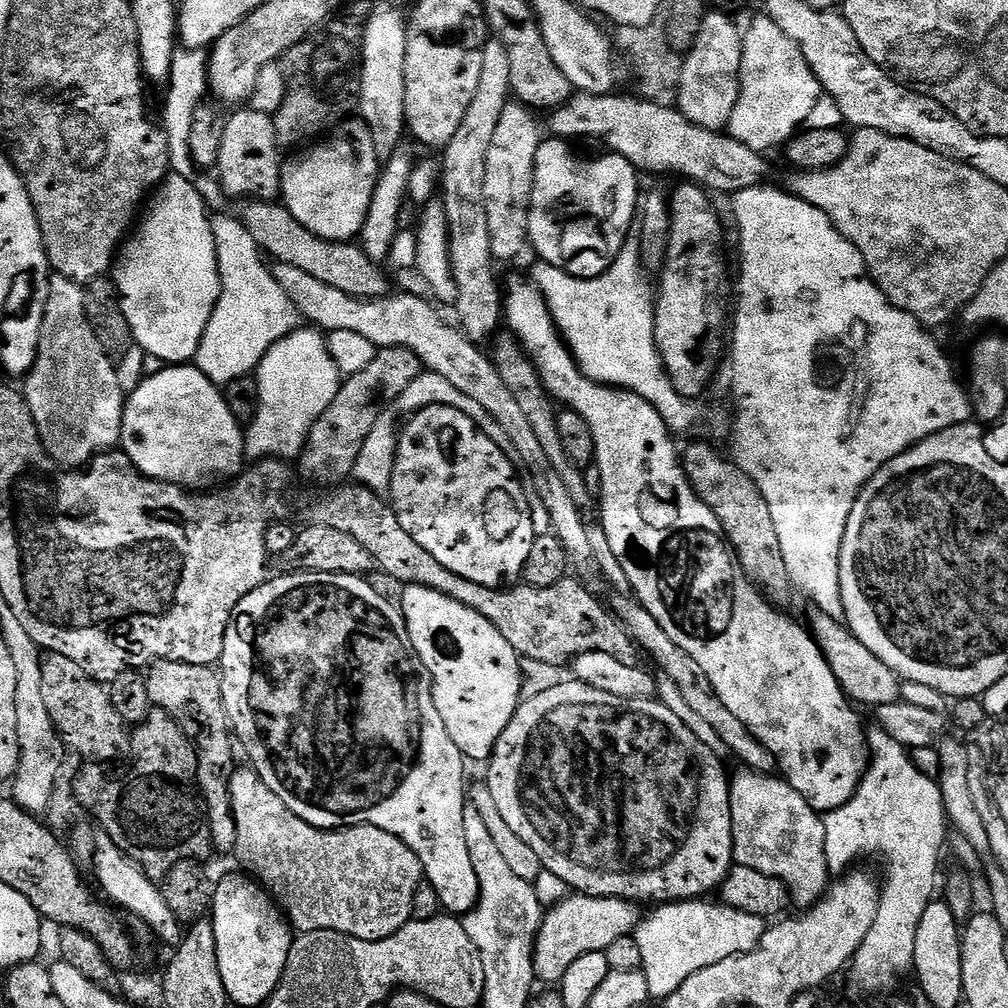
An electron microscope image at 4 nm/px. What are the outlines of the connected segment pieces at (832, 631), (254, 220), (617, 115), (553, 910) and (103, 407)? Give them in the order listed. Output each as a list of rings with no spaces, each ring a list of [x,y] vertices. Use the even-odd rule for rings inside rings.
[[[822,611],[814,614],[812,624],[810,623],[810,631],[816,644],[823,650],[828,665],[834,670],[845,696],[857,705],[864,704],[871,708],[901,701],[903,683],[897,673],[890,670],[877,655],[871,654],[861,640],[853,635],[847,625],[837,617],[826,615]]]
[[[252,198],[245,204],[248,205],[238,212],[238,218],[244,223],[246,230],[250,230],[250,238],[254,238],[254,242],[265,257],[273,256],[271,259],[278,264],[298,266],[298,270],[306,270],[306,274],[310,274],[310,278],[318,278],[318,282],[326,282],[326,286],[334,286],[334,290],[342,290],[342,294],[350,294],[359,300],[378,300],[382,296],[389,295],[388,276],[380,269],[383,267],[377,261],[371,260],[359,243],[323,240],[318,234],[306,230],[306,226],[302,226],[302,222],[294,219],[290,210],[284,207],[283,203]]]
[[[573,94],[566,104],[555,109],[546,120],[553,137],[593,136],[605,144],[609,153],[621,156],[635,166],[637,173],[685,172],[687,179],[709,193],[735,194],[765,183],[768,164],[763,155],[724,132],[711,132],[692,124],[679,107],[643,98],[609,94]]]
[[[569,894],[549,907],[540,921],[536,948],[532,951],[536,980],[545,980],[548,986],[559,985],[566,970],[570,970],[582,954],[605,952],[610,945],[618,942],[618,938],[633,935],[642,919],[642,912],[636,908],[639,907],[631,900],[583,894]]]
[[[53,275],[49,279],[46,314],[42,318],[36,361],[22,384],[24,398],[40,431],[44,448],[54,463],[64,470],[83,469],[104,452],[113,451],[120,444],[124,417],[126,393],[119,386],[119,374],[114,367],[113,357],[105,352],[102,342],[98,342],[90,326],[84,291],[76,281],[65,276]]]

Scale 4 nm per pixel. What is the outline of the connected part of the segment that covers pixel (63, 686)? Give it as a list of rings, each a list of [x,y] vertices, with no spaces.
[[[49,652],[42,659],[42,695],[56,731],[69,749],[88,762],[116,762],[130,748],[130,728],[114,710],[109,689],[94,679],[78,662]]]

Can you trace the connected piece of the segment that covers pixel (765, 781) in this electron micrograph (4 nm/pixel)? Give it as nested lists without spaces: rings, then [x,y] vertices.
[[[743,771],[730,780],[733,861],[778,878],[788,887],[791,903],[800,907],[797,909],[807,910],[830,887],[826,830],[821,813],[814,811],[810,802],[779,775]]]

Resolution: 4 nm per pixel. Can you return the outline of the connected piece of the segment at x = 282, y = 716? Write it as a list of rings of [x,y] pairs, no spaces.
[[[294,572],[280,574],[277,580],[272,579],[265,579],[250,594],[246,594],[242,602],[238,602],[228,623],[224,653],[218,665],[224,709],[239,747],[241,744],[248,751],[248,756],[252,759],[251,767],[262,778],[262,782],[266,782],[266,786],[270,786],[270,790],[274,790],[274,794],[278,794],[278,798],[286,802],[288,809],[310,826],[335,830],[369,824],[378,826],[378,830],[386,830],[386,834],[394,834],[403,844],[410,846],[410,850],[414,850],[414,854],[420,859],[420,865],[424,867],[427,883],[438,890],[441,909],[457,918],[463,917],[480,900],[478,874],[474,874],[474,862],[470,862],[470,833],[464,829],[466,758],[460,753],[458,746],[454,746],[454,738],[450,738],[446,722],[442,722],[442,714],[438,714],[438,706],[434,706],[432,676],[414,650],[414,642],[410,642],[403,612],[393,601],[391,604],[374,585],[367,584],[364,576]]]

